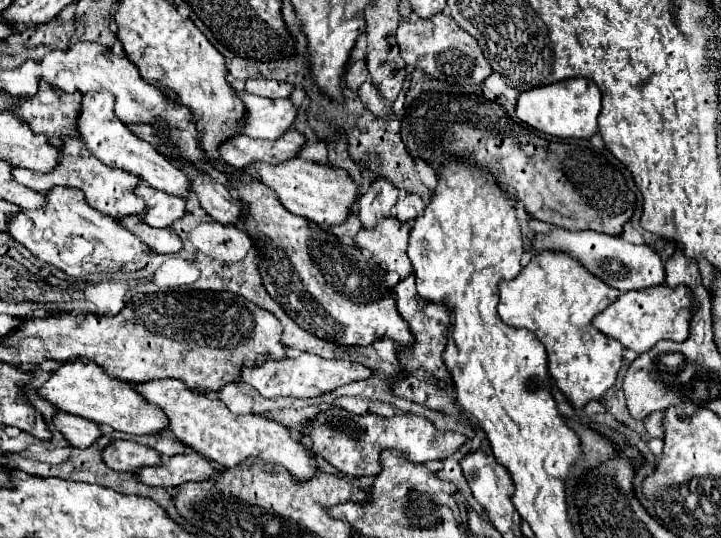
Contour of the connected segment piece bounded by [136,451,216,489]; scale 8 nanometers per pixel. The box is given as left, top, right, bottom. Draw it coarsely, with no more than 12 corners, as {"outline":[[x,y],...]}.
{"outline":[[196,451],[142,467],[136,477],[168,489],[216,469]]}

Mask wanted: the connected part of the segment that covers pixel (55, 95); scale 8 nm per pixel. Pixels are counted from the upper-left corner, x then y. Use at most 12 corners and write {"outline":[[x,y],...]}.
{"outline":[[38,83],[10,111],[54,147],[76,137],[80,93]]}

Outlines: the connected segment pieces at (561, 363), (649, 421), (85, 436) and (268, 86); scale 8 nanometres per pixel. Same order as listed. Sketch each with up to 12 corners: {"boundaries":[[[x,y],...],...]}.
{"boundaries":[[[570,255],[500,283],[500,319],[548,349],[574,409],[616,383],[624,347],[594,329],[614,303]],[[662,413],[644,419],[648,437],[662,437]],[[56,411],[52,423],[72,447],[88,447],[100,437],[98,425]],[[248,79],[246,91],[278,99],[290,97],[292,85],[272,79]]]}

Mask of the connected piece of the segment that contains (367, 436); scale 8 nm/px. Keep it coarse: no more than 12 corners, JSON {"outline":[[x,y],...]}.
{"outline":[[340,407],[304,421],[310,451],[350,477],[378,475],[380,451],[446,459],[466,441],[408,413]]}

